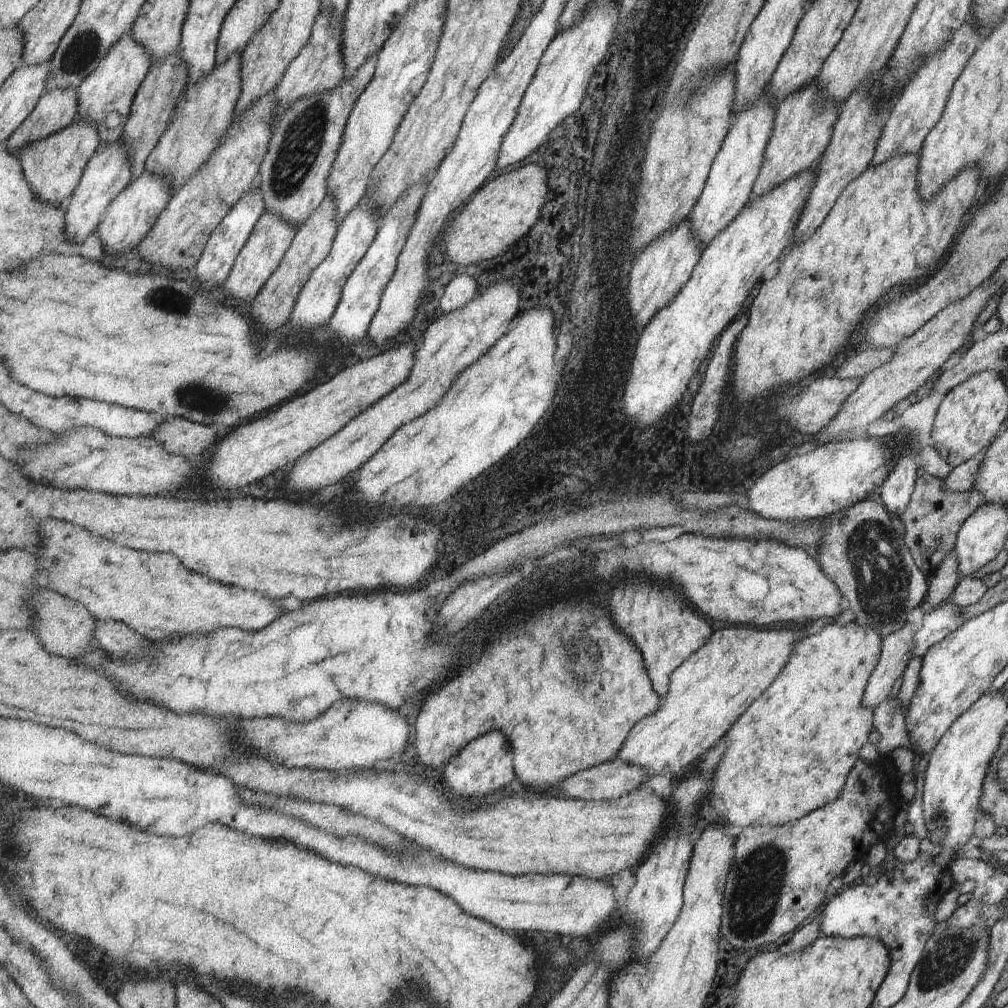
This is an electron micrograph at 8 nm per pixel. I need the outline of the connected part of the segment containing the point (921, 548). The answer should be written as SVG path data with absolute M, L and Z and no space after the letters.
M925 472L915 479L910 501L899 518L904 526L903 542L909 549L914 565L927 580L930 579L946 552L954 548L959 527L983 503L983 495L977 489L956 493L946 489L941 479Z

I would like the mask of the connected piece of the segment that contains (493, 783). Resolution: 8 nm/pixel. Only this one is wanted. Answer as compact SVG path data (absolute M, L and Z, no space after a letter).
M493 731L469 743L443 770L450 795L466 799L485 798L489 794L494 795L497 790L503 791L509 784L513 784L516 777L514 756L513 745L499 731Z

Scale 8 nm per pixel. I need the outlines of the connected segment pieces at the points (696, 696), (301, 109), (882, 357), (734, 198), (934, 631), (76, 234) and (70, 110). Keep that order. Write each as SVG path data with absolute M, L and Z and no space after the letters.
M721 628L713 632L705 644L675 673L667 697L663 698L660 709L651 716L641 719L636 728L629 734L621 749L618 759L646 768L648 775L673 774L687 768L697 760L707 748L711 748L727 730L745 712L745 708L773 682L773 678L781 672L781 666L787 662L791 648L795 644L797 634L793 630L755 630L755 628Z
M381 53L374 55L355 77L345 80L336 89L301 99L277 120L268 153L261 165L260 188L266 210L293 225L297 232L327 197L328 178L344 141L349 117L359 97L376 76L380 59Z
M890 347L863 348L859 354L849 356L841 366L835 370L835 377L840 379L862 378L868 372L875 370L878 366L885 364L894 352Z
M763 94L762 98L750 105L747 110L732 116L728 134L724 138L720 152L712 162L703 192L689 216L692 235L701 247L705 248L717 238L744 208L753 181L756 180L757 171L760 170L762 154L772 127L776 106Z
M942 602L922 616L916 628L911 647L911 657L919 657L947 634L959 628L966 620L960 613L960 607L954 602Z
M120 140L113 145L106 147L99 146L96 153L88 162L81 177L80 185L72 194L70 203L66 207L65 222L66 235L73 243L83 244L91 234L97 233L100 224L105 219L112 202L130 185L132 180L132 168L129 162L126 147L123 147Z
M57 89L46 93L28 120L8 138L4 146L20 160L20 154L26 147L77 122L78 110L76 90Z

